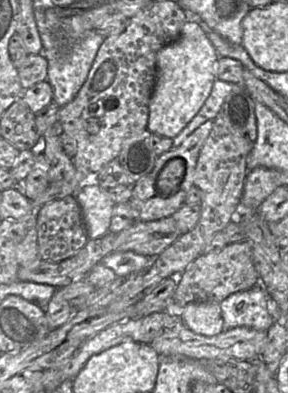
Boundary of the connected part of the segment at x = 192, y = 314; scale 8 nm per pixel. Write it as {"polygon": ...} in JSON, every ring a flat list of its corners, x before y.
{"polygon":[[191,302,179,312,183,323,197,334,215,336,225,330,220,303]]}

